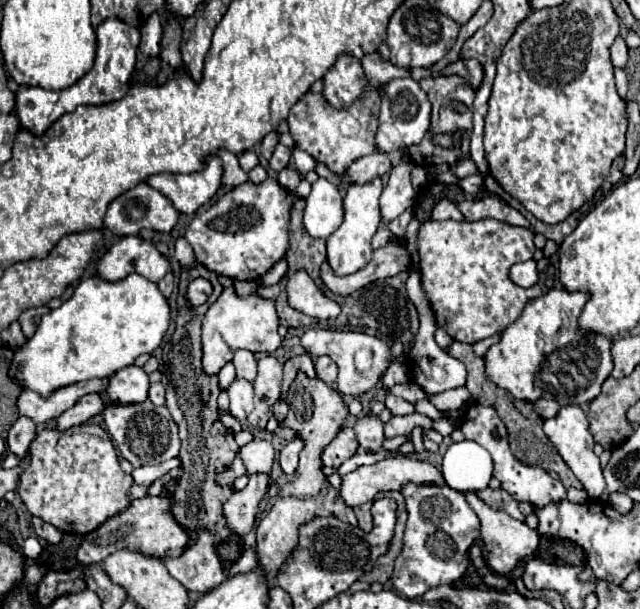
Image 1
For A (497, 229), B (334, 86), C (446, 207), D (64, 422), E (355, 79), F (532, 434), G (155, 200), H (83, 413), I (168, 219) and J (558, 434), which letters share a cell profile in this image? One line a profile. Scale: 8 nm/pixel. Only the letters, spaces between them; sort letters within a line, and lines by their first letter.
A
B E
C
D H
F
G I
J

